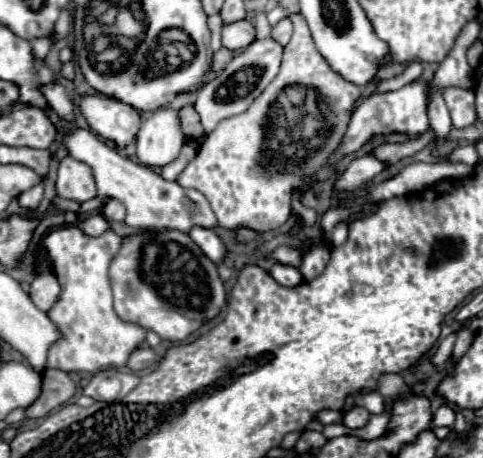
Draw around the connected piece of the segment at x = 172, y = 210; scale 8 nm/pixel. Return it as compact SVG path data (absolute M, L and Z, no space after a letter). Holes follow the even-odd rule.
M58 125L58 133L62 135L62 143L68 151L70 157L90 165L96 185L98 185L98 195L100 195L100 181L102 181L102 191L112 191L112 195L102 195L102 197L112 197L124 201L128 213L126 213L126 223L138 229L148 229L148 231L160 231L160 229L178 229L188 233L192 225L200 227L216 227L216 215L212 215L212 207L208 199L196 191L196 189L186 189L180 187L176 181L166 181L146 165L134 163L128 157L120 155L116 149L108 147L100 137L96 137L88 129L78 129L70 125ZM100 177L100 181L98 181Z

